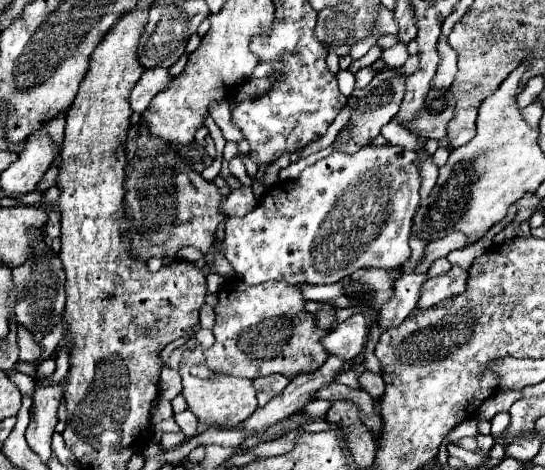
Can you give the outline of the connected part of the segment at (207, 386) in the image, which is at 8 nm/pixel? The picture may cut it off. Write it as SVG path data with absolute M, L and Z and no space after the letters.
M200 343L196 347L186 349L180 361L180 375L182 375L182 395L186 397L188 409L198 417L204 425L222 425L222 427L236 427L238 423L246 421L256 411L256 389L252 387L252 379L232 377L228 373L212 373L212 377L196 377L190 373L192 365L204 365L204 349Z

